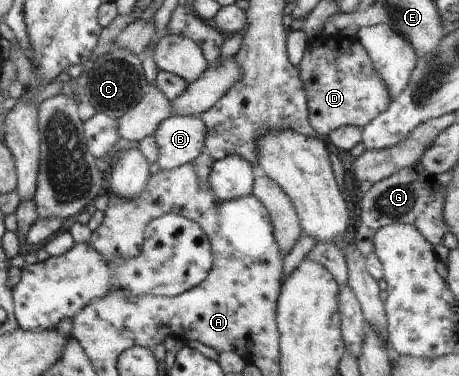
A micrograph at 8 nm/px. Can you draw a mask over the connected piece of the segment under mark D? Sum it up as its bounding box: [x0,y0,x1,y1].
[298,37,392,136]

